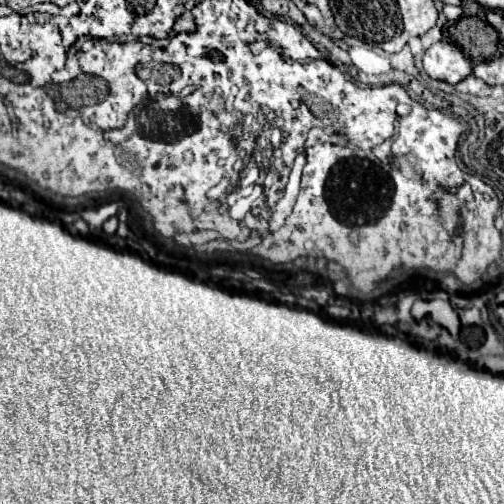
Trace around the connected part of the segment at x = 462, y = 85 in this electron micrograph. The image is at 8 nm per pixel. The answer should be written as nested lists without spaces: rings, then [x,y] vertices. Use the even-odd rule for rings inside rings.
[[[467,76],[463,78],[459,84],[455,84],[455,90],[457,92],[467,92],[467,94],[473,94],[473,96],[491,96],[491,86],[483,84],[483,80],[475,78],[475,76]]]

